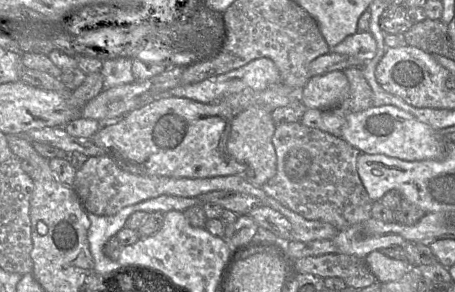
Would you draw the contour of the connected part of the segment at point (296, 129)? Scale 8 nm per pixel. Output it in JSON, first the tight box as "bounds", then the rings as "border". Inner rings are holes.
{"bounds":[262,122,373,231],"border":[[[301,122],[276,125],[273,145],[277,156],[276,174],[262,186],[267,195],[305,219],[330,223],[339,231],[372,217],[373,201],[357,169],[357,161],[361,154],[358,149],[341,137],[306,127]]]}

